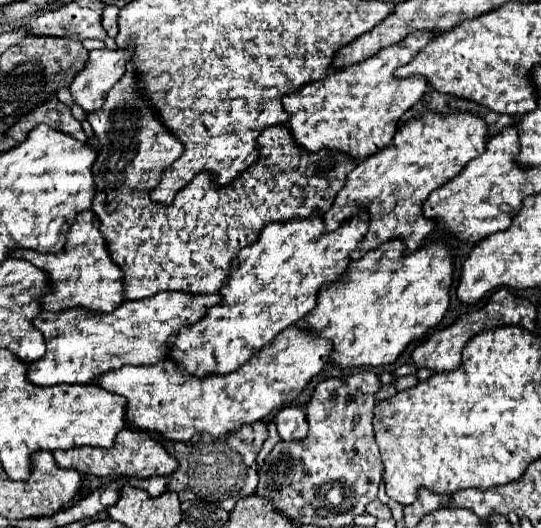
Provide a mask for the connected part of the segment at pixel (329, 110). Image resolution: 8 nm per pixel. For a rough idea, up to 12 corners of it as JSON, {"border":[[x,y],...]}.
{"border":[[415,32],[281,102],[295,142],[357,160],[385,148],[427,90],[395,78]]}

